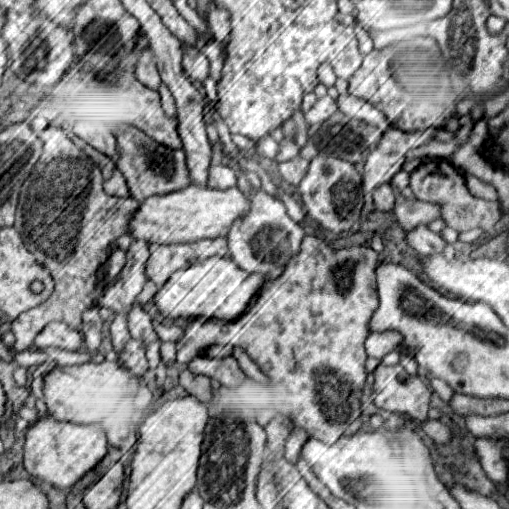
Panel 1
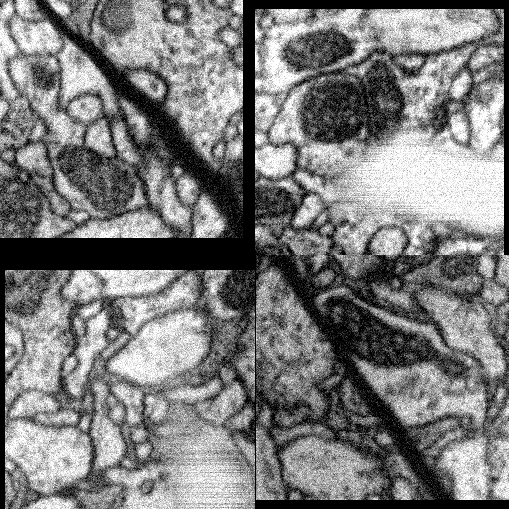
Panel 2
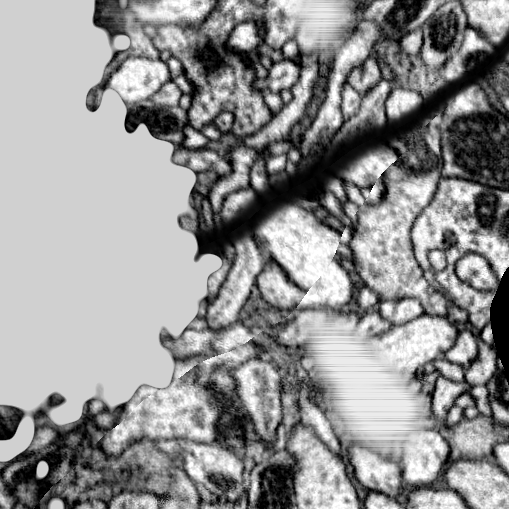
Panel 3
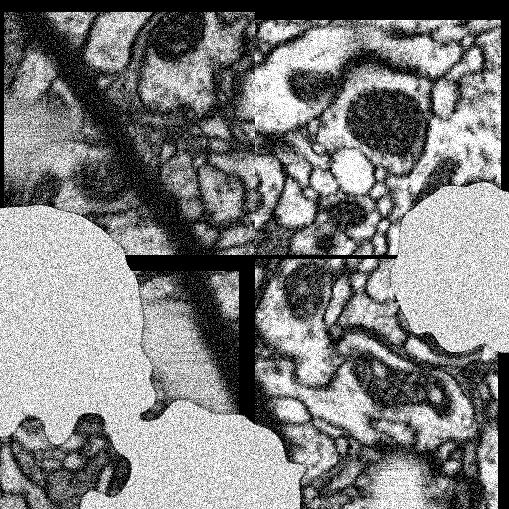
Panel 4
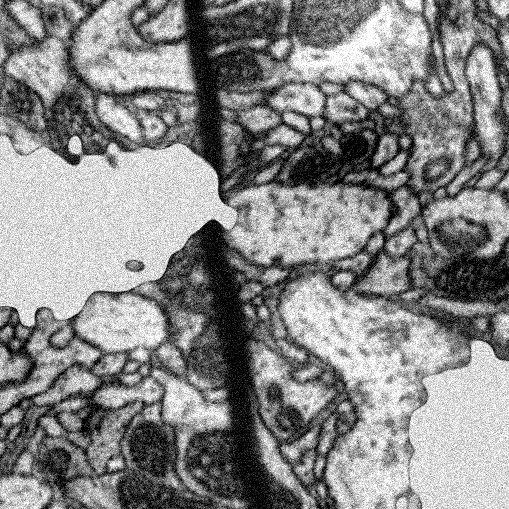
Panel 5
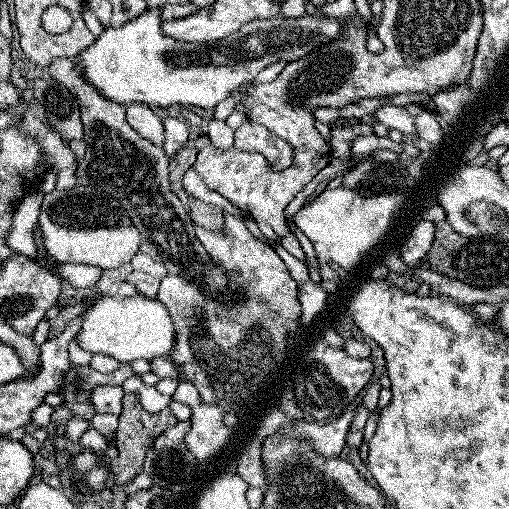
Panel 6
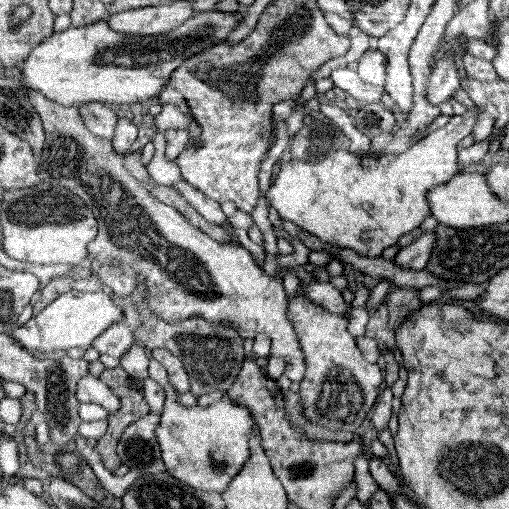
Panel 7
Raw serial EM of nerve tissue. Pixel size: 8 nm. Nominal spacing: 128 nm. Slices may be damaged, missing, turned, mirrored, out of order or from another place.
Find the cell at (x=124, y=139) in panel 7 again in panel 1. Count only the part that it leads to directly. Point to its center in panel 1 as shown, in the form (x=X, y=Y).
(x=146, y=70)

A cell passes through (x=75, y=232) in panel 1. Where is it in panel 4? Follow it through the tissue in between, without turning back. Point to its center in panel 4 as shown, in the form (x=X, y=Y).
(x=67, y=182)

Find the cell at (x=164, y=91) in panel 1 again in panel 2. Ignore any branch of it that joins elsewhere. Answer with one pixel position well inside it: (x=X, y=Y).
(x=127, y=150)

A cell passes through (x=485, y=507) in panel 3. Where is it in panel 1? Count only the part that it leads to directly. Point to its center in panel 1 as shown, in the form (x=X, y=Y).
(x=5, y=508)

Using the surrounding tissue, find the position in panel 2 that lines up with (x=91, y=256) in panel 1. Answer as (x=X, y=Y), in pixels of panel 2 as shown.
(x=64, y=315)

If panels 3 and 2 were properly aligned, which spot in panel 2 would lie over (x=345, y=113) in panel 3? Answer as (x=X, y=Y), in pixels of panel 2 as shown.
(x=104, y=148)

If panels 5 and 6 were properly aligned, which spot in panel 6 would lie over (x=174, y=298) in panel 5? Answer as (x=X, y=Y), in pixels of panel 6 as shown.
(x=200, y=310)

